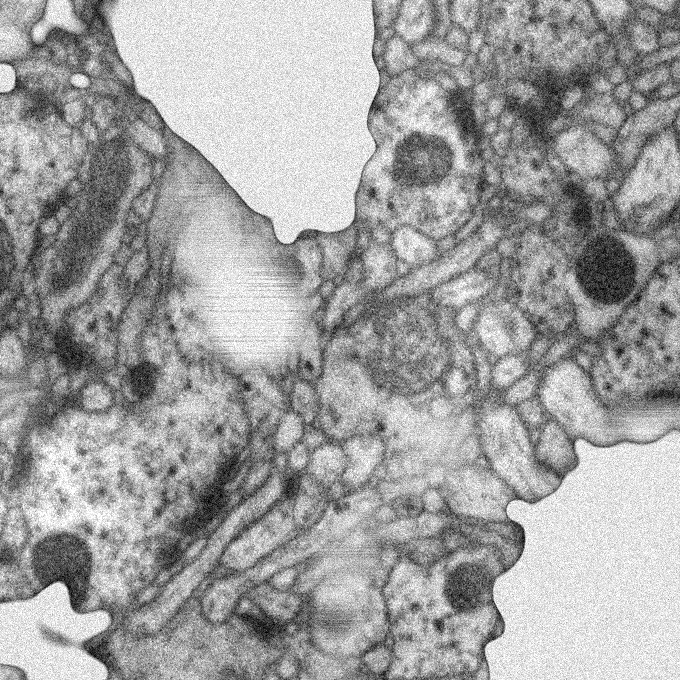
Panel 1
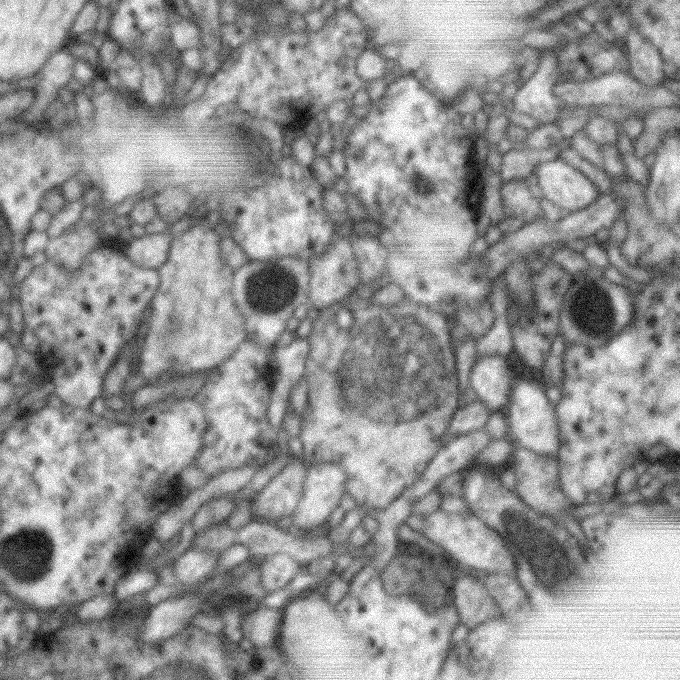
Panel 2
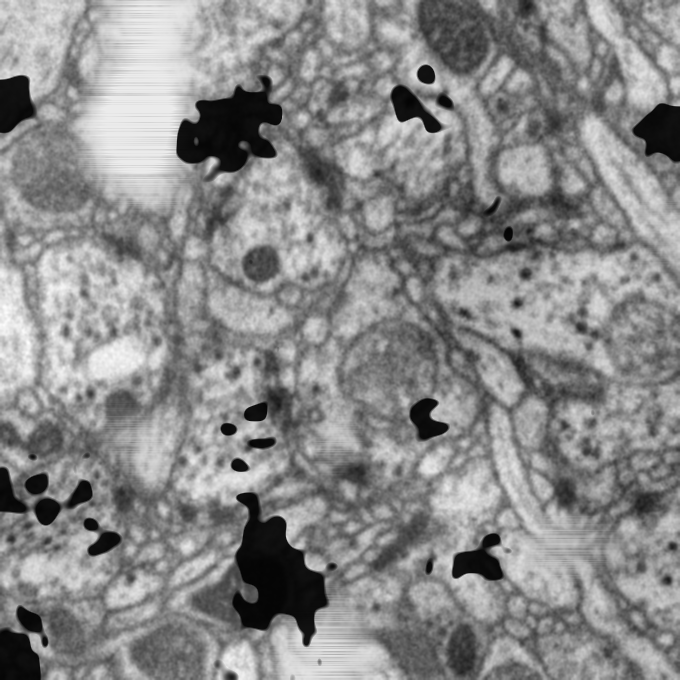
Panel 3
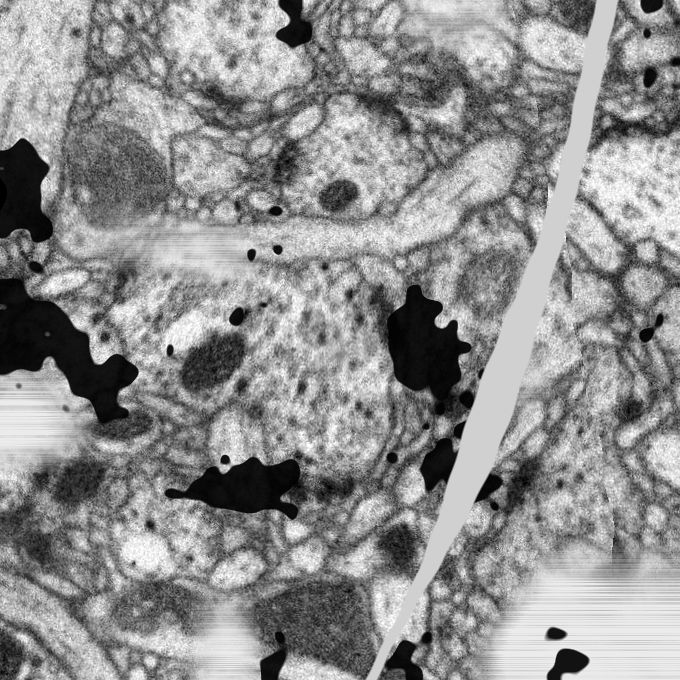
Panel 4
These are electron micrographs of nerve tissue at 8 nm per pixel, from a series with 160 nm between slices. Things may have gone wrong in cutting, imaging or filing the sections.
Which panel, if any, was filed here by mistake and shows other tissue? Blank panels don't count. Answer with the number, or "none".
none

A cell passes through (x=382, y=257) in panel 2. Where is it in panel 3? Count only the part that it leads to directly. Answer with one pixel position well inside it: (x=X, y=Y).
(x=379, y=214)

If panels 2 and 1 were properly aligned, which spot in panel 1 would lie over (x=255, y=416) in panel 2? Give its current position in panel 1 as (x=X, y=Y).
(x=274, y=404)

